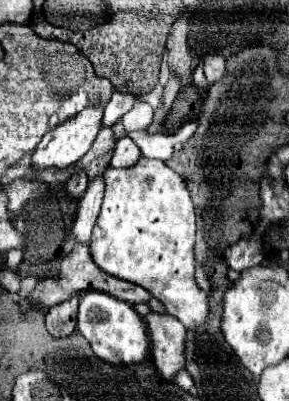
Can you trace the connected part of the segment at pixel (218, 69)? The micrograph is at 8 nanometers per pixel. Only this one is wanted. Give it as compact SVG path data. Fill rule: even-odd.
M210 53L204 59L204 75L208 83L218 81L224 75L224 55L222 53Z

